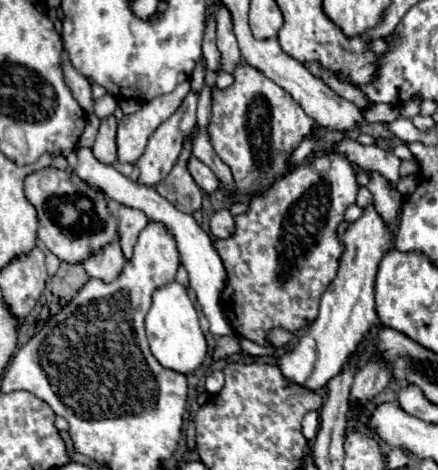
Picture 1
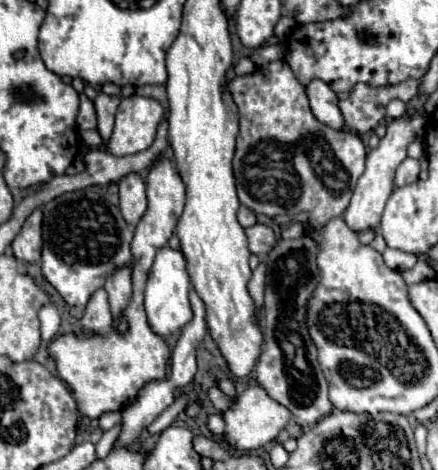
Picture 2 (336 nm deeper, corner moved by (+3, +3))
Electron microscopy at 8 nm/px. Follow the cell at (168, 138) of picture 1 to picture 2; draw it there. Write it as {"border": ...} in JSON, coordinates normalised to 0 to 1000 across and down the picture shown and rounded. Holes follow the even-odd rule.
{"border":[[[295,368],[272,385],[272,445],[295,479],[313,479],[336,445],[331,385],[313,368]]]}

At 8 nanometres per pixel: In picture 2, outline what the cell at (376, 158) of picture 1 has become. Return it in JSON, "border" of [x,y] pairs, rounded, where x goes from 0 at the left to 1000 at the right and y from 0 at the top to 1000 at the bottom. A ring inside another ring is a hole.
{"border":[[[929,334],[911,355],[906,355],[906,368],[902,368],[902,394],[906,398],[920,398],[920,394],[934,394],[943,385],[957,381],[957,343],[952,338],[938,338]]]}

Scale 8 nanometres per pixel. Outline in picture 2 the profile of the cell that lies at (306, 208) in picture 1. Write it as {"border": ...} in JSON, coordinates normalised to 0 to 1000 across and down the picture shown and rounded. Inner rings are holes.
{"border":[[[710,168],[701,177],[701,206],[710,219],[710,236],[733,262],[760,274],[783,274],[783,245],[774,240],[774,228],[769,228],[774,211],[742,172]]]}

